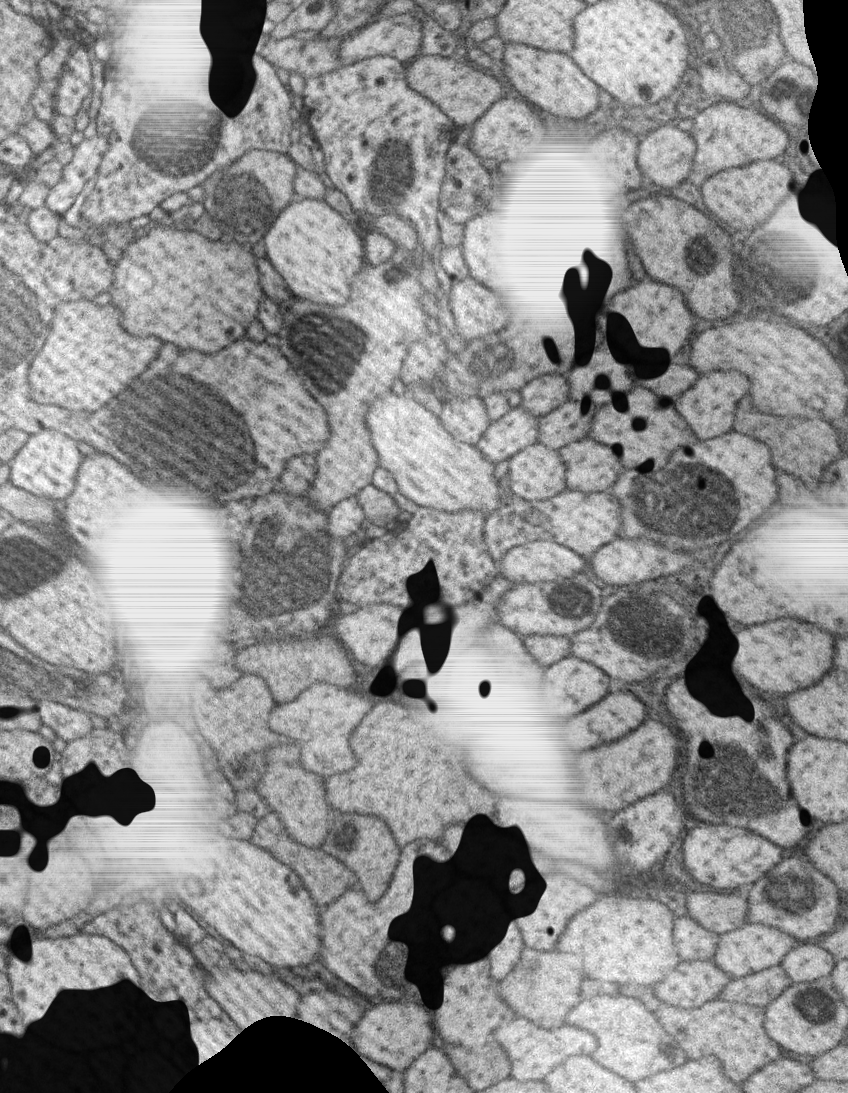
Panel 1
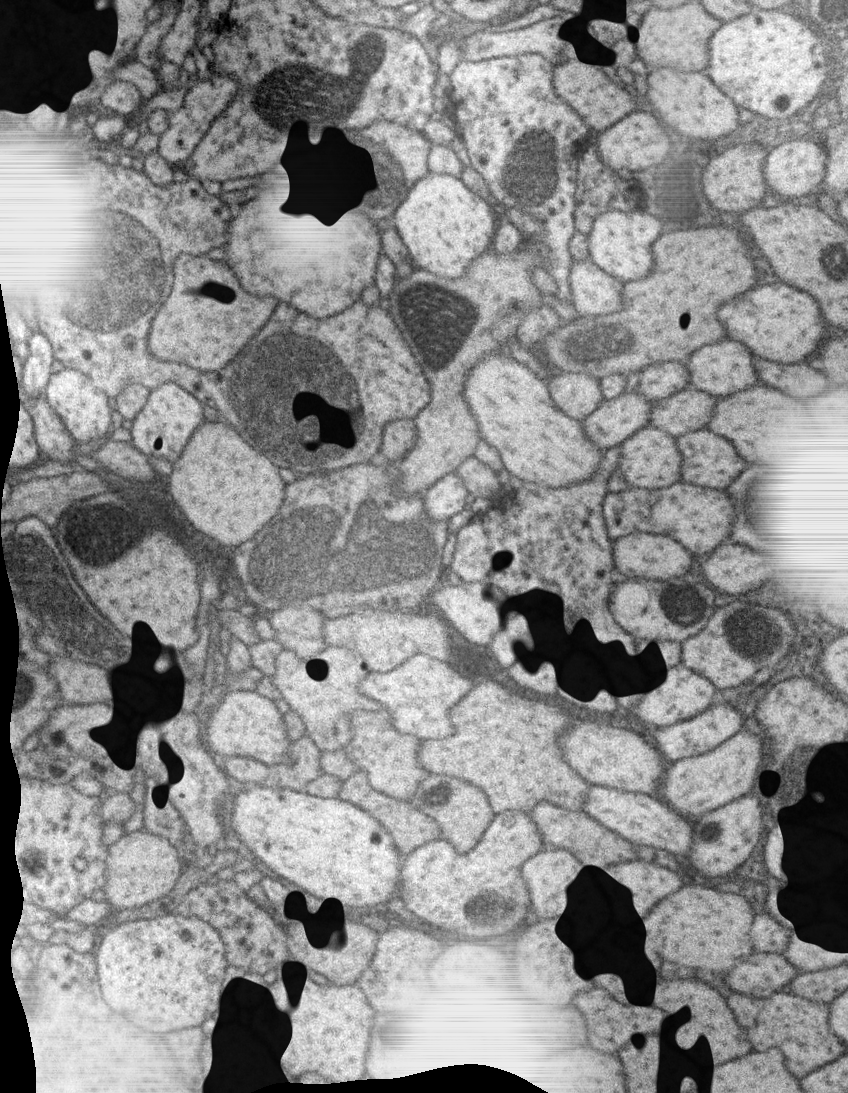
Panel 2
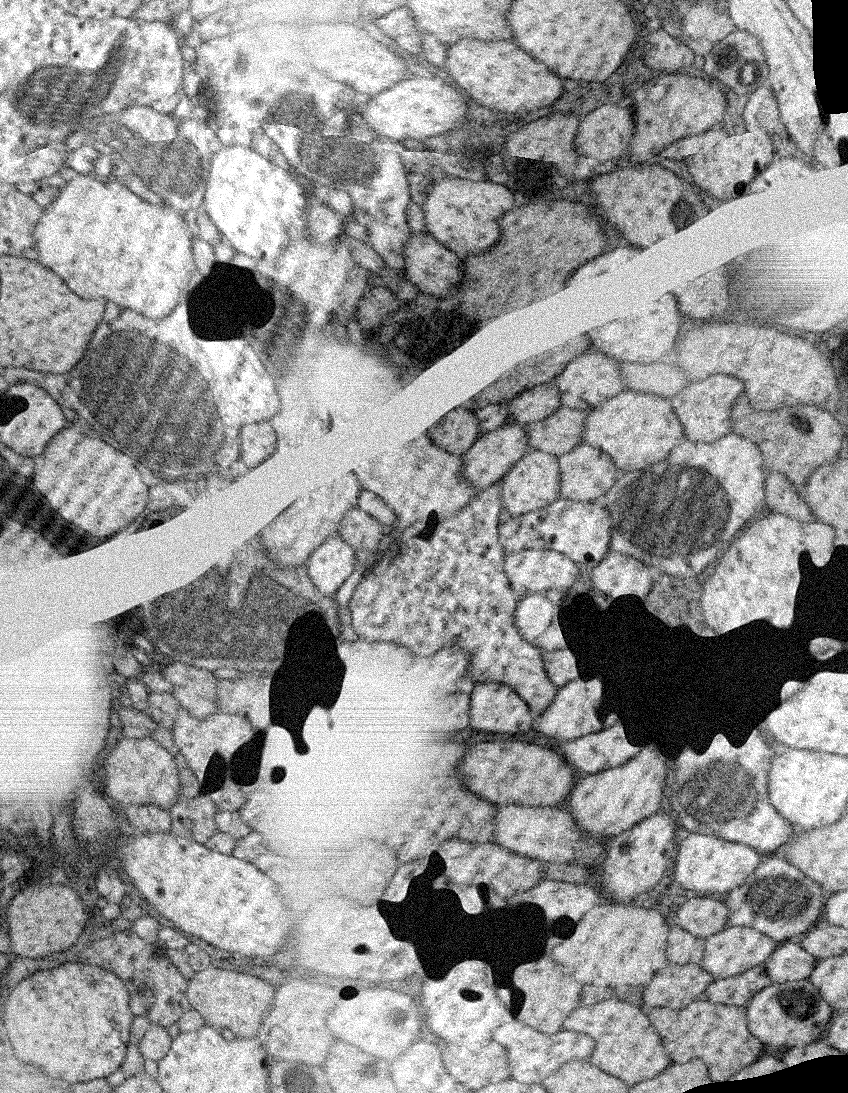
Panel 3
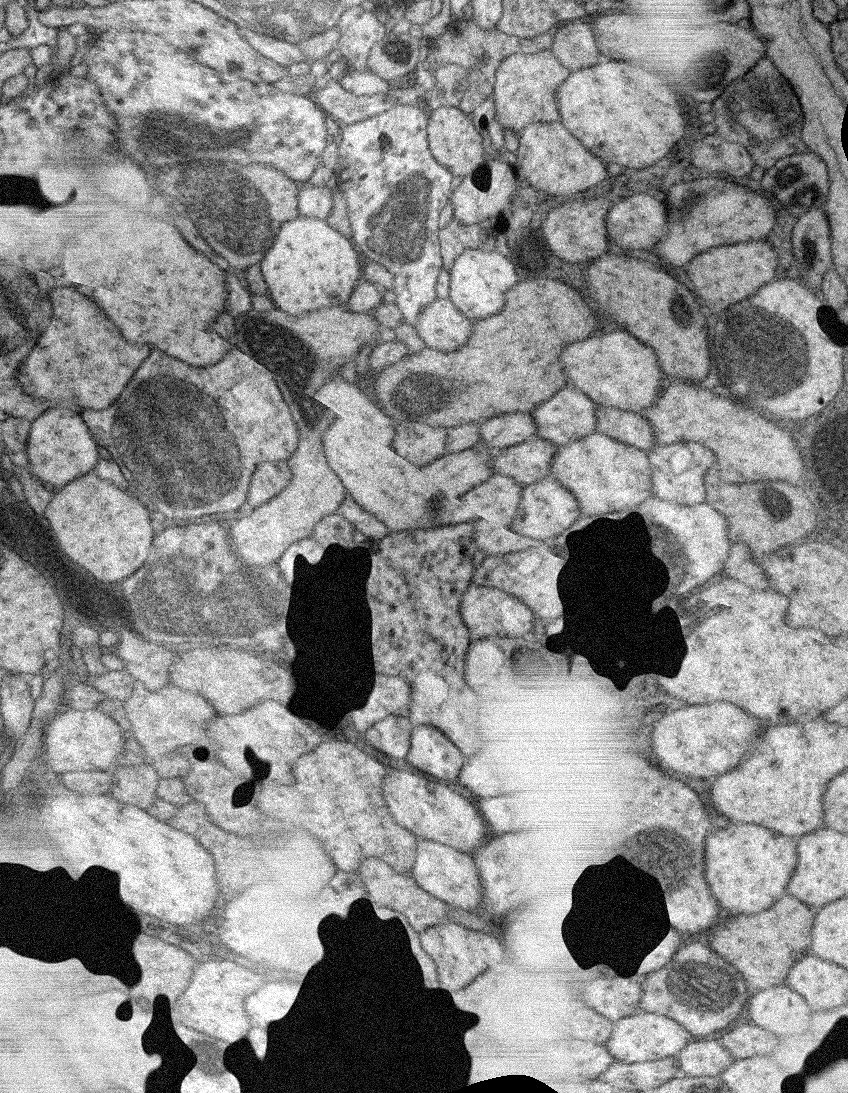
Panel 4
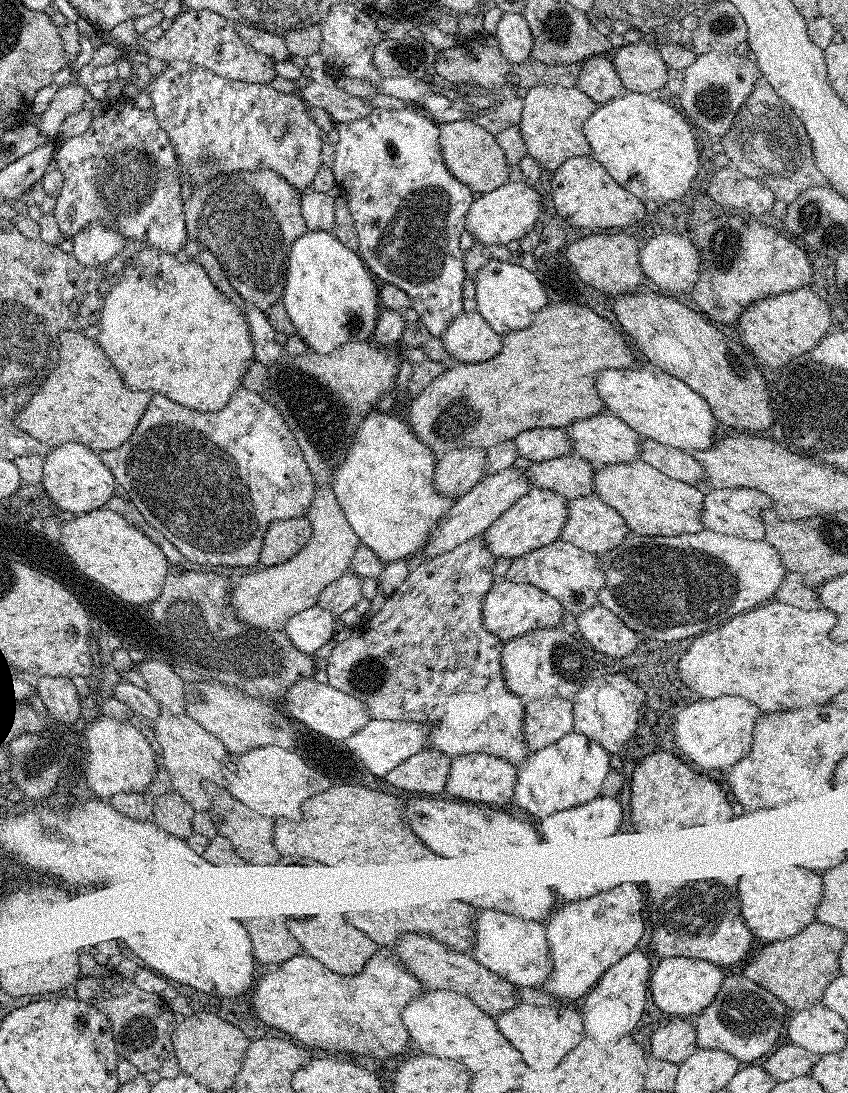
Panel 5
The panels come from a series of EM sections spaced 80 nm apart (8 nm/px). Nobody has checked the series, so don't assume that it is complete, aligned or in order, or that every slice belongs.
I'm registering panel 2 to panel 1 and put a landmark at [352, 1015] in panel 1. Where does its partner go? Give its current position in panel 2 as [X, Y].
[437, 951]

